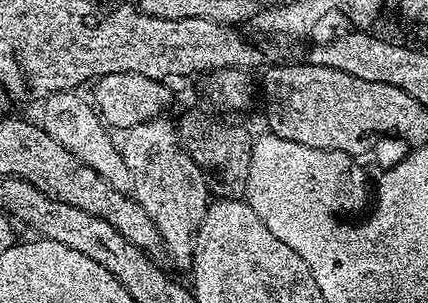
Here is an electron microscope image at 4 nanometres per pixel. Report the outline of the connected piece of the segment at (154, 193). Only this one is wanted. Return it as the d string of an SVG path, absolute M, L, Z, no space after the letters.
M166 116L144 119L117 135L118 151L128 167L132 196L148 212L160 232L165 253L178 266L189 267L194 256L194 237L208 205L207 175L178 142L175 123Z

